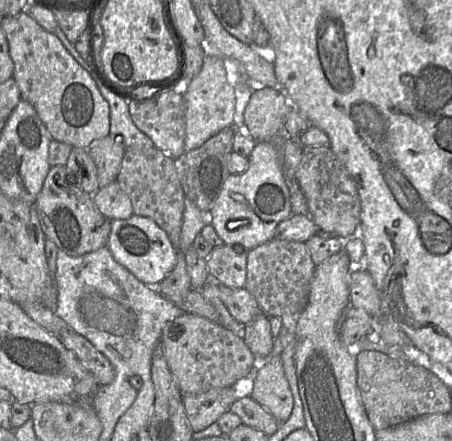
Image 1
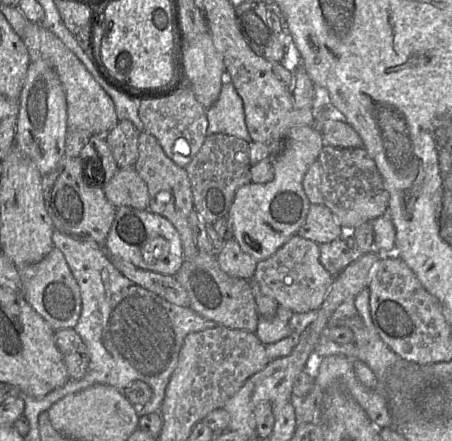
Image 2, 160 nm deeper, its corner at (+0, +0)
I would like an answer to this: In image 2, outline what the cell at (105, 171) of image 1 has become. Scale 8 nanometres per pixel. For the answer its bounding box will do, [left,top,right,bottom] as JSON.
[106,120,140,169]

